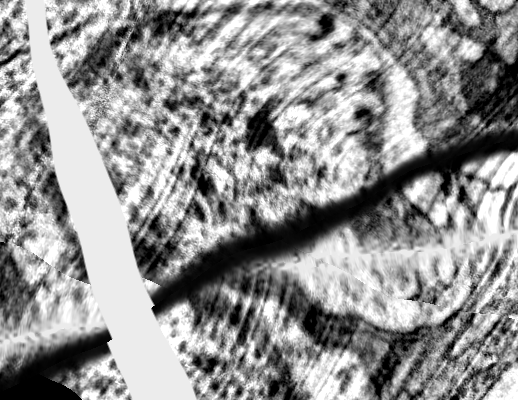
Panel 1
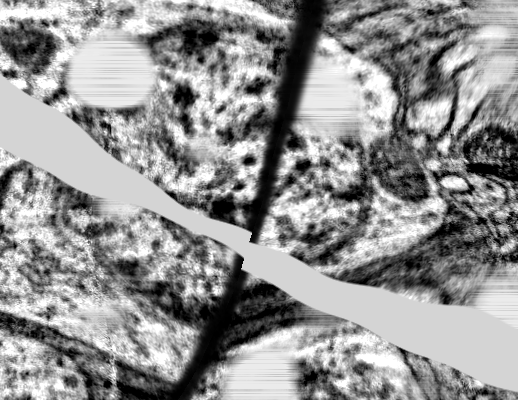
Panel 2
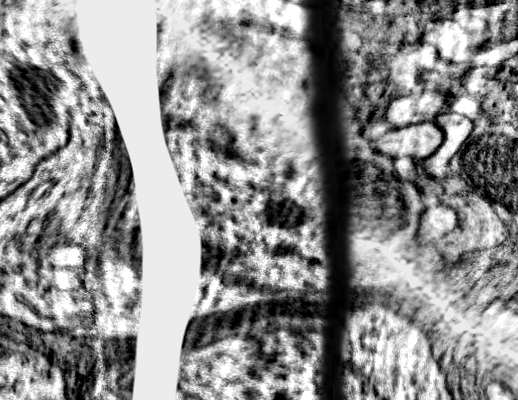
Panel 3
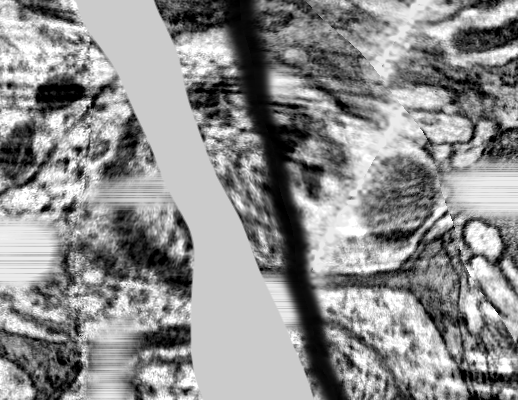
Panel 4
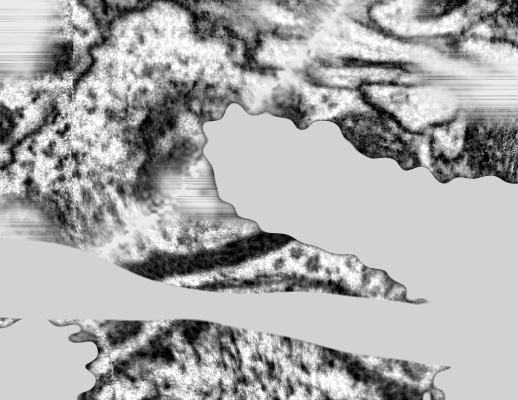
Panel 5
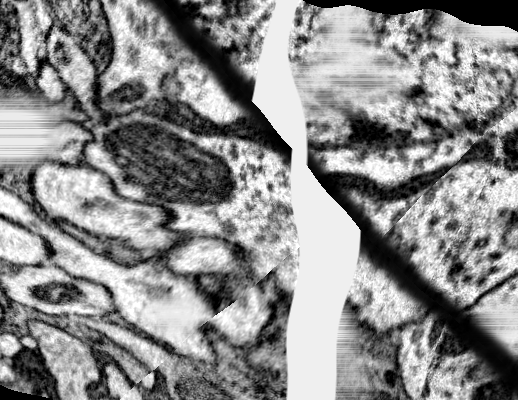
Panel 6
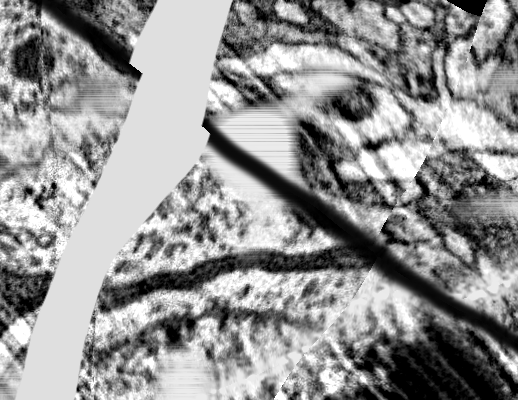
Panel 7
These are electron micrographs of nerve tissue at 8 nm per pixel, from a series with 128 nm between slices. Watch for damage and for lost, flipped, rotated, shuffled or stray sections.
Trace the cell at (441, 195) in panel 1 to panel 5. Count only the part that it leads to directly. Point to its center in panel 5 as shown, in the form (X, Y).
(417, 106)

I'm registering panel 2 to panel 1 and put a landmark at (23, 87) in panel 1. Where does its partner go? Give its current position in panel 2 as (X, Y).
(32, 207)

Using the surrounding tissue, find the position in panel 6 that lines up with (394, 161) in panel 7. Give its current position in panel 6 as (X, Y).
(58, 257)

